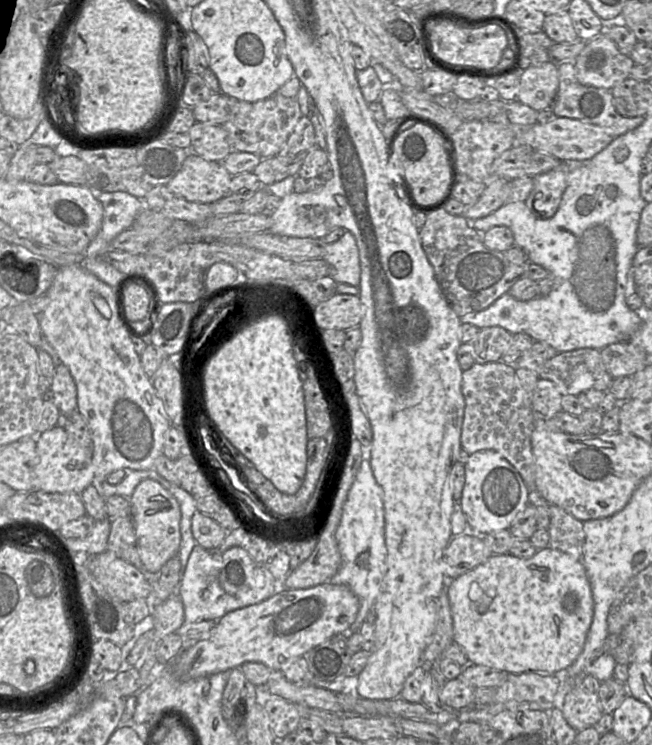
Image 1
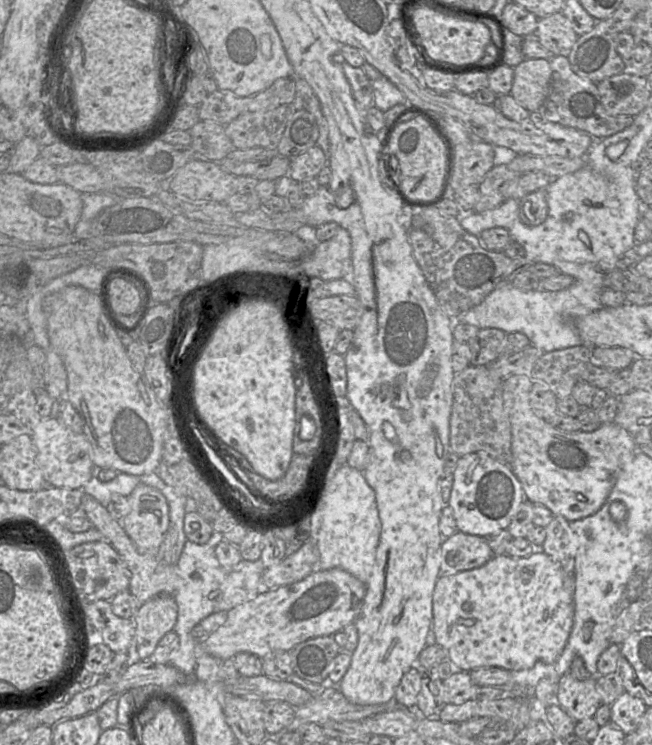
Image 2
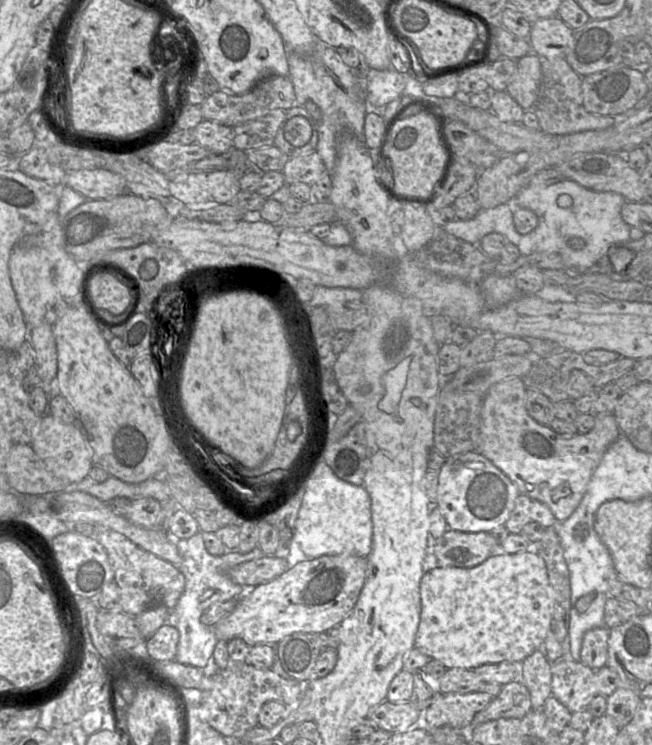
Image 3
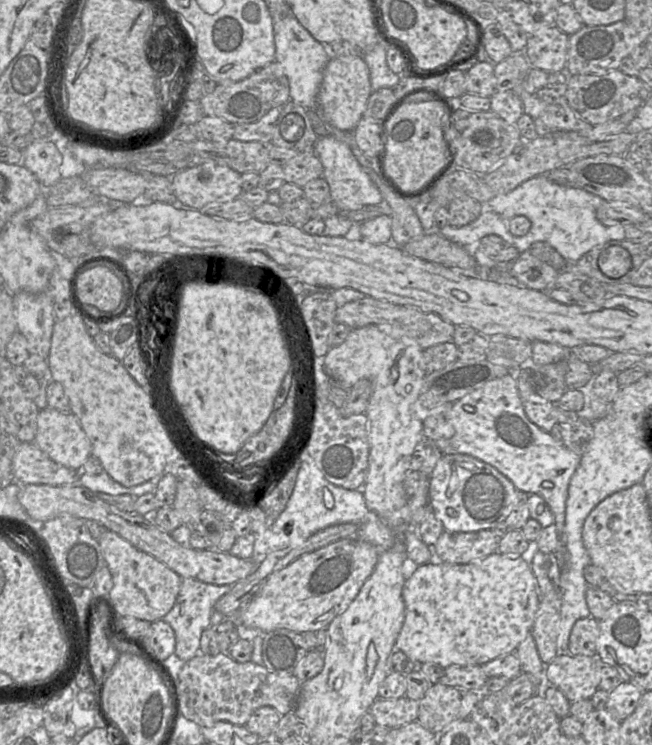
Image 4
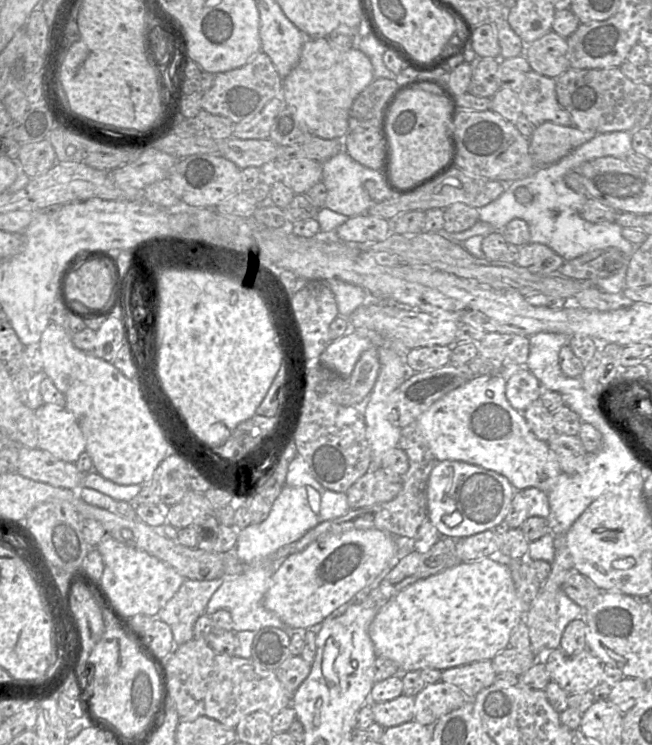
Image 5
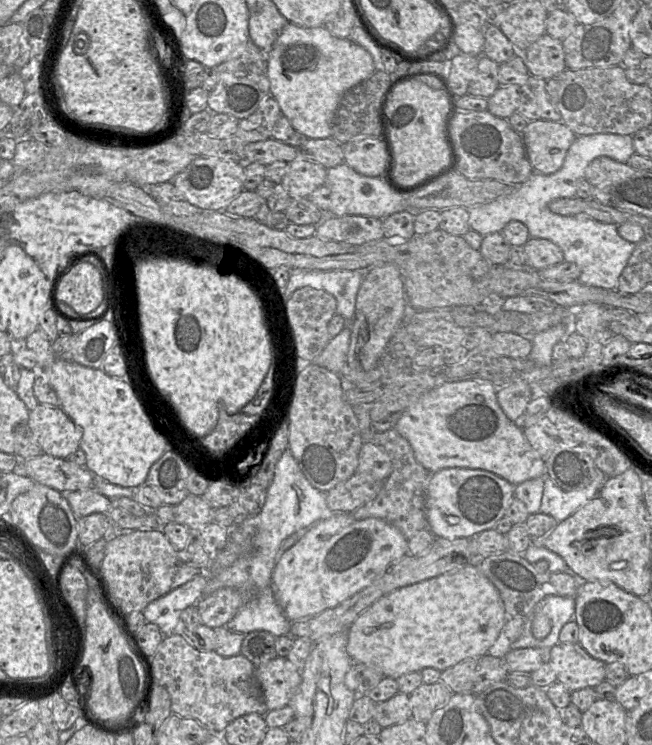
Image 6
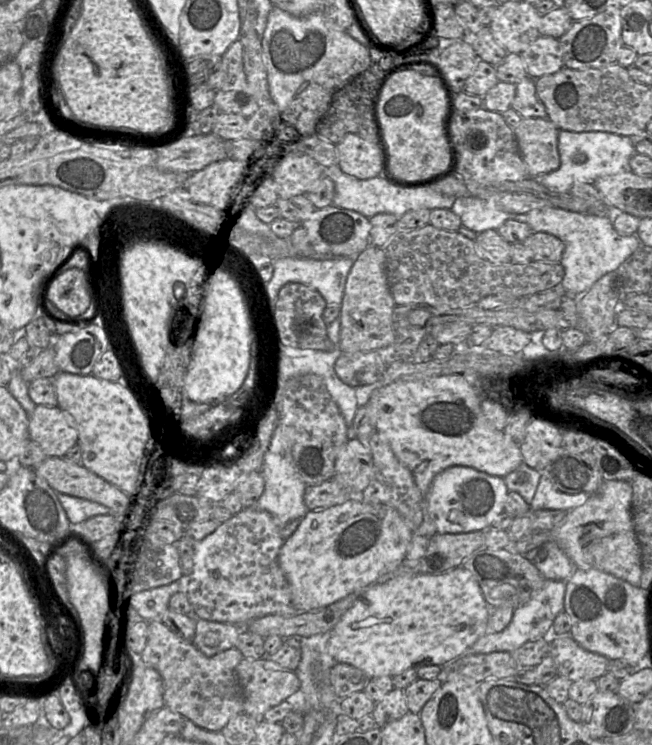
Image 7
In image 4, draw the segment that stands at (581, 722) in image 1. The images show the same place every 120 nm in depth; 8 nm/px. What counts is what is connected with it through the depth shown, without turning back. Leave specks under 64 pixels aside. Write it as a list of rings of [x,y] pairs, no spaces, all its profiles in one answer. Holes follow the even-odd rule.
[[[558,654],[546,665],[546,676],[570,702],[591,699],[599,689],[599,658]]]

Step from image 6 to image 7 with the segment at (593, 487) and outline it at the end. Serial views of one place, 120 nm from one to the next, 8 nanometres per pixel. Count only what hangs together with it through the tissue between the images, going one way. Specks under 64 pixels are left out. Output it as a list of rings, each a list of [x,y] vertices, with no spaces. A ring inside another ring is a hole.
[[[541,476],[529,507],[531,511],[569,511],[584,504],[590,496],[591,494],[586,493],[578,493],[575,495],[562,493],[552,485],[547,477]]]

